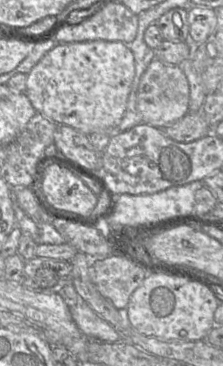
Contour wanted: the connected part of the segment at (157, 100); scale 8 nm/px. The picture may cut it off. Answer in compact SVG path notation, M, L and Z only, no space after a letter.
M155 58L142 74L137 91L137 110L142 123L156 128L166 128L189 112L190 88L180 65L167 64Z

